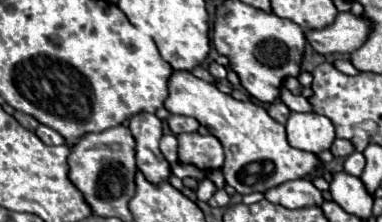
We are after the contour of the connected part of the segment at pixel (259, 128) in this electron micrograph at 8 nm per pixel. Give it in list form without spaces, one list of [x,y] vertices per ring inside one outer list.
[[[175,72],[169,78],[169,98],[165,108],[171,114],[183,114],[199,120],[201,126],[209,130],[225,148],[225,164],[223,176],[229,186],[233,186],[239,194],[251,192],[267,192],[283,182],[315,176],[323,162],[313,152],[297,150],[289,144],[285,126],[275,122],[267,110],[251,100],[239,102],[229,94],[223,94],[217,86],[195,78],[191,72]]]

